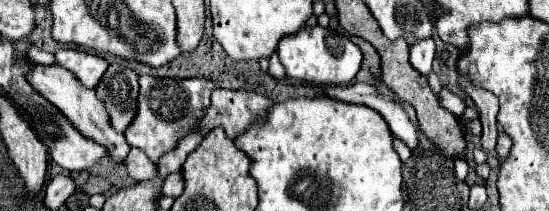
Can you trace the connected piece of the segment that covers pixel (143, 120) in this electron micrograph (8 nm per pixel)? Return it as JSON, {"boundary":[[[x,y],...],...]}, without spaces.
{"boundary":[[[143,75],[139,77],[139,85],[139,113],[135,117],[135,125],[127,129],[125,139],[157,165],[165,153],[177,147],[179,139],[201,129],[201,121],[211,105],[211,93],[217,89],[217,83],[211,79],[157,79]]]}

